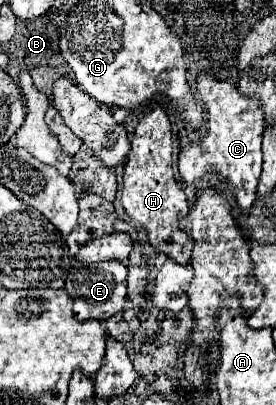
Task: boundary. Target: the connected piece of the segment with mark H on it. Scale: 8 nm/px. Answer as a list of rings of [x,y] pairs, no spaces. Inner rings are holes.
[[[155,107],[135,127],[131,139],[131,151],[123,169],[121,201],[127,215],[145,227],[147,239],[153,249],[163,251],[169,259],[173,259],[179,265],[187,265],[191,259],[193,241],[179,227],[179,217],[181,213],[189,211],[189,205],[181,183],[177,183],[173,175],[171,145],[173,141],[171,141],[169,119],[161,107]]]

